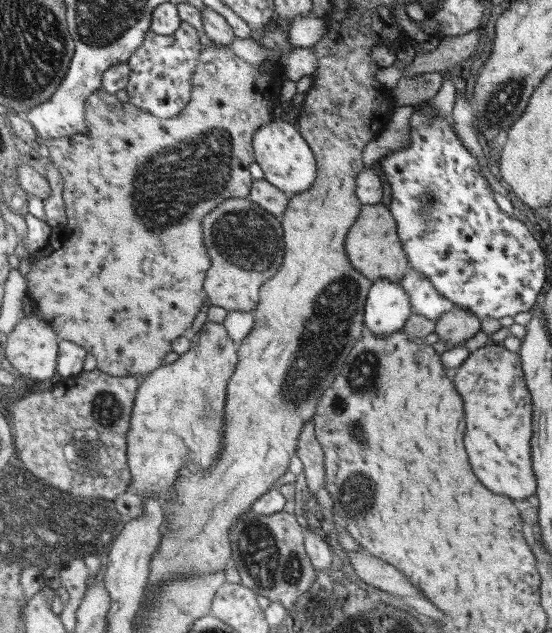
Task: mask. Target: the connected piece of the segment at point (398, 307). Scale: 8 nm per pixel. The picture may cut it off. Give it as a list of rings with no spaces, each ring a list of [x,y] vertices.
[[[376,280],[366,302],[365,327],[378,335],[392,335],[405,328],[412,308],[411,295],[400,281]]]

